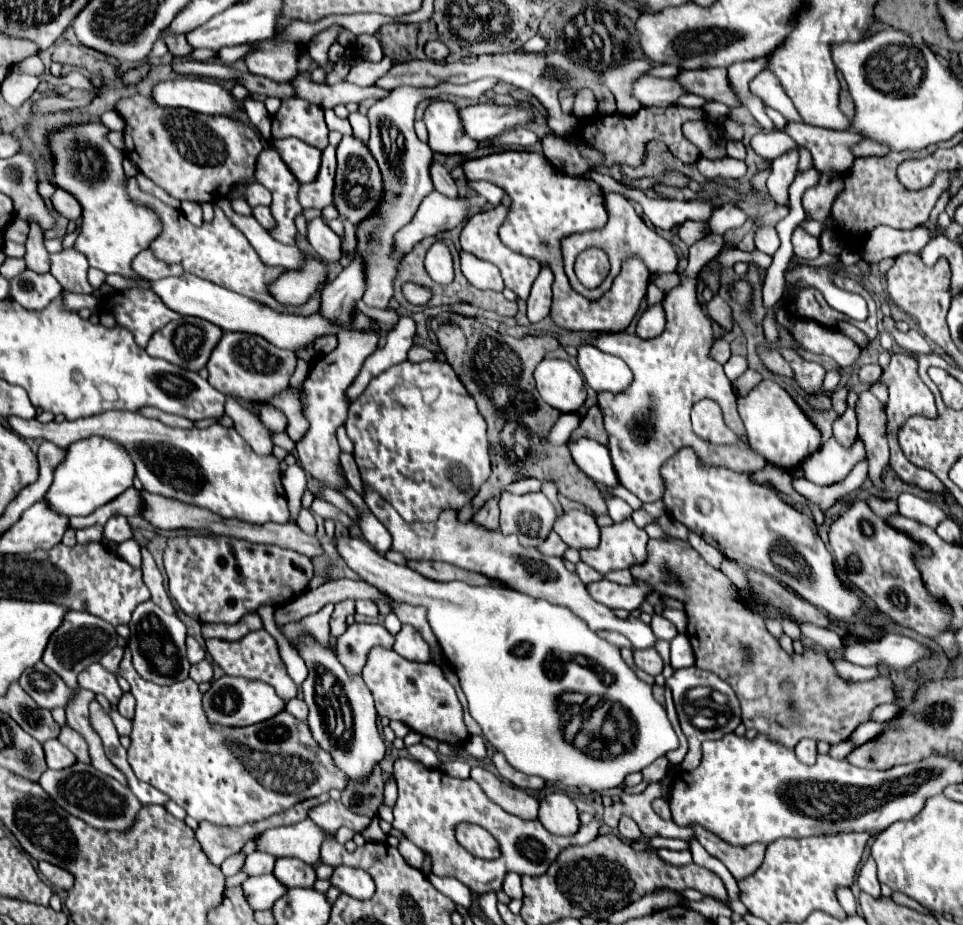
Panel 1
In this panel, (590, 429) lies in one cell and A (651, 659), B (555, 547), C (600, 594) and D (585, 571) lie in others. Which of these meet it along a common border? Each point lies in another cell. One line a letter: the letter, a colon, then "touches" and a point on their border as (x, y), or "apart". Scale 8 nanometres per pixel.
A: apart
B: apart
C: apart
D: apart

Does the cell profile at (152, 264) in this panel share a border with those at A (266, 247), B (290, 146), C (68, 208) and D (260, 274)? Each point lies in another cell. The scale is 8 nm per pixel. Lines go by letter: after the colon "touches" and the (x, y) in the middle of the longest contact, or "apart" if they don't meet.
A: apart
B: apart
C: apart
D: touches (166, 261)

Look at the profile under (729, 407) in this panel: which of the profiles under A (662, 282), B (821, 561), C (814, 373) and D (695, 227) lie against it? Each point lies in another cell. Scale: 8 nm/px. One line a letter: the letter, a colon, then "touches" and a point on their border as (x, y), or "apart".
A: touches (676, 285)
B: touches (700, 462)
C: apart
D: touches (700, 239)

